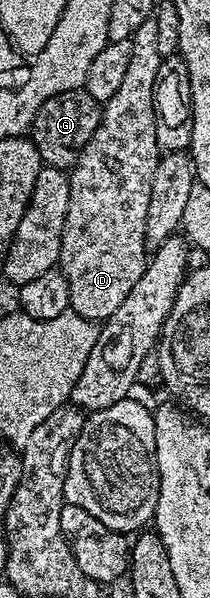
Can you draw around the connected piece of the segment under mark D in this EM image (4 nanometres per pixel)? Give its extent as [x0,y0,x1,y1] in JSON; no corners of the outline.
[59,20,161,323]

